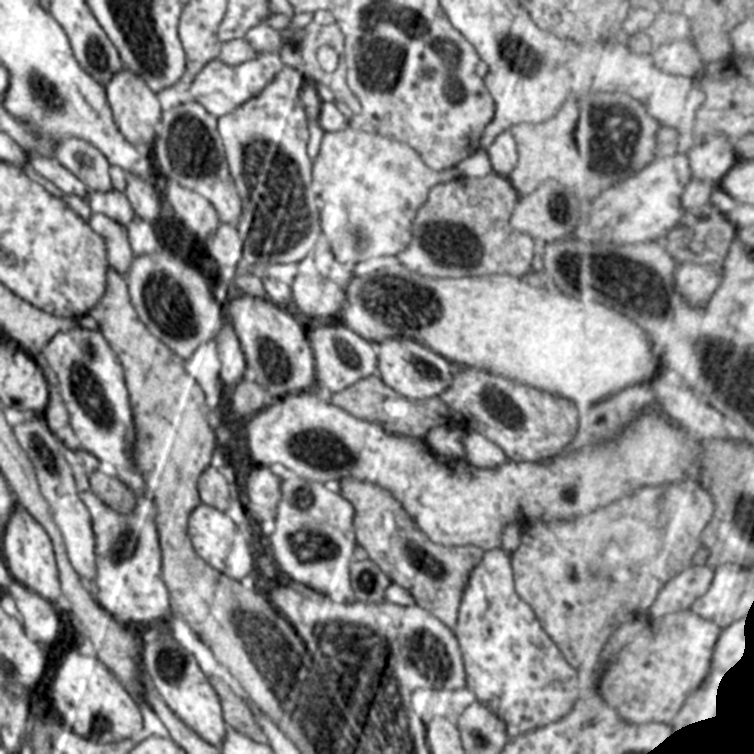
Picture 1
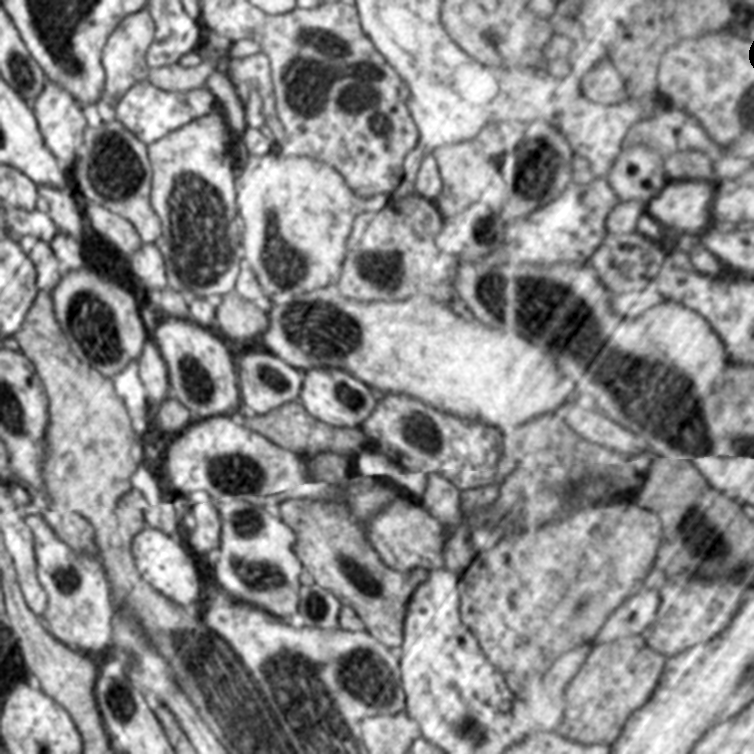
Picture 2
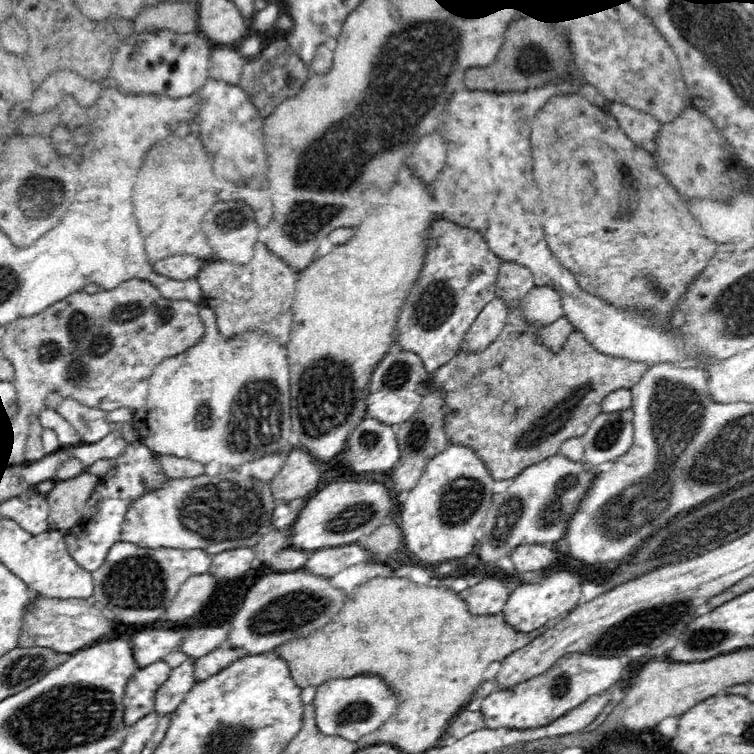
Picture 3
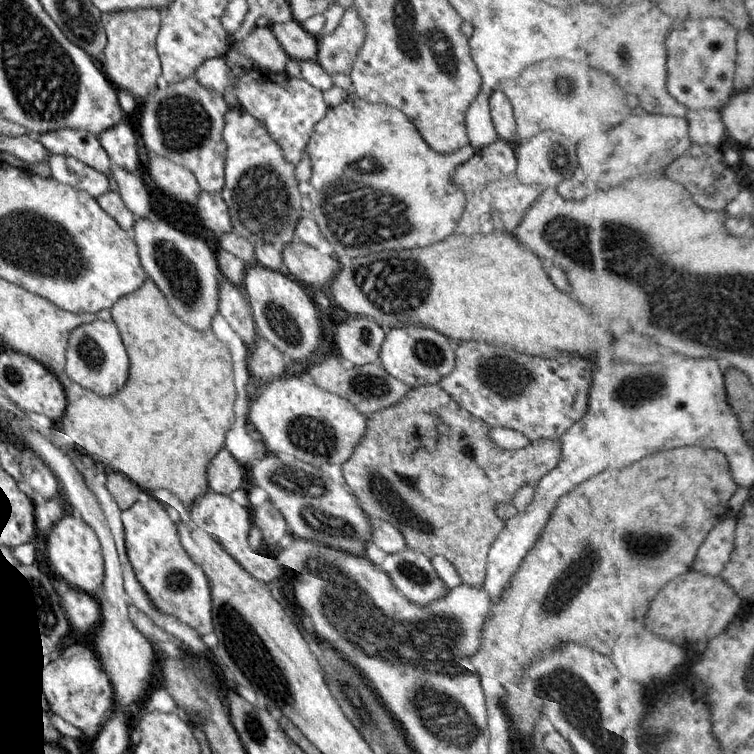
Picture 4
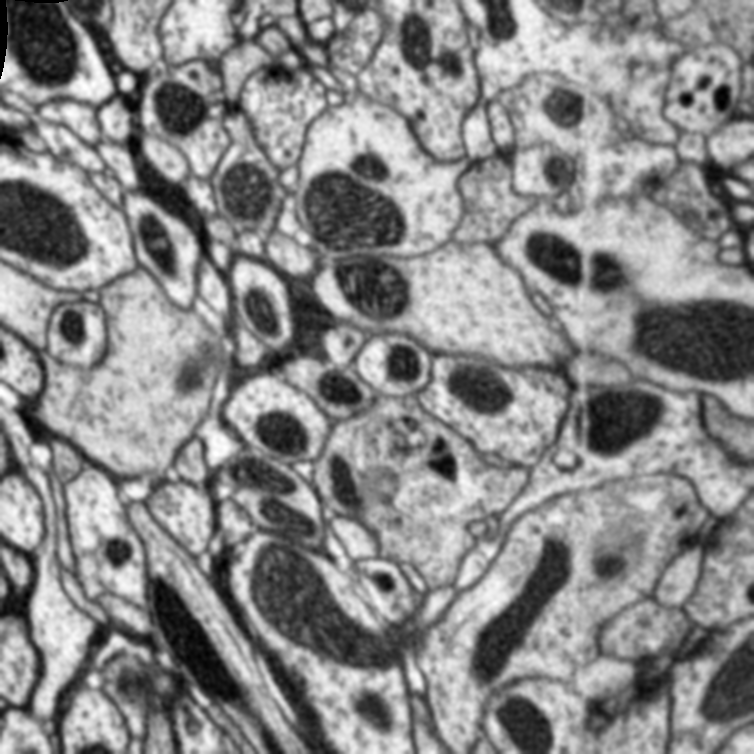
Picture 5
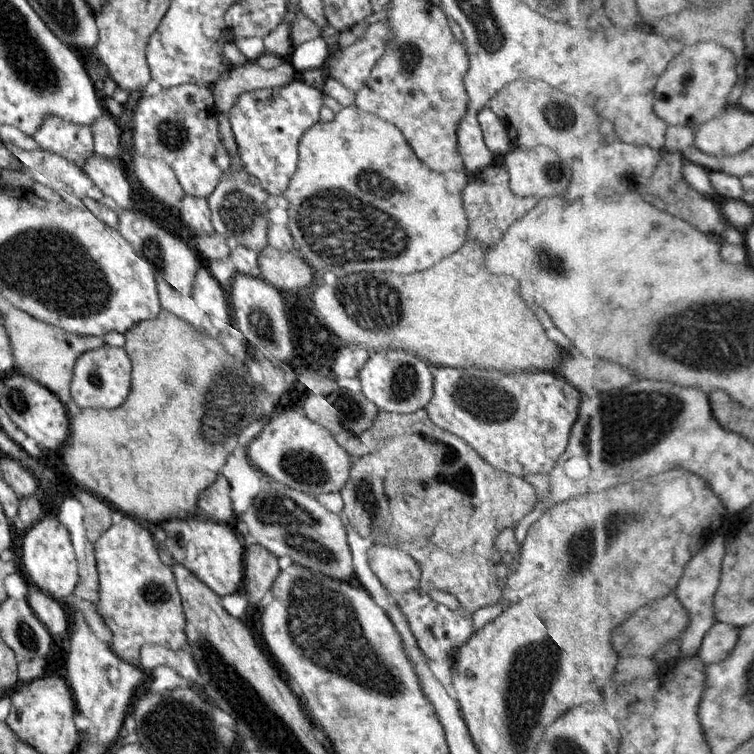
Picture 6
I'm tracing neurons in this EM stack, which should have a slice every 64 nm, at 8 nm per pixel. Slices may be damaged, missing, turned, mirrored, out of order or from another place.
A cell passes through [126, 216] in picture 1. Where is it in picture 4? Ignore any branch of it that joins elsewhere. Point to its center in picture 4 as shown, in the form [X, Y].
[69, 171]

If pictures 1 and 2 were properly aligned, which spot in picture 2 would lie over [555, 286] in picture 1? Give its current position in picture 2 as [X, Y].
[481, 316]

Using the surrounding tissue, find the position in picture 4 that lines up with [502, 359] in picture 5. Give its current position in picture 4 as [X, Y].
[521, 342]

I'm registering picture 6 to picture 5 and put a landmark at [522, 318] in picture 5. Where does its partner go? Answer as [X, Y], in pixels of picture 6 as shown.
[528, 328]

